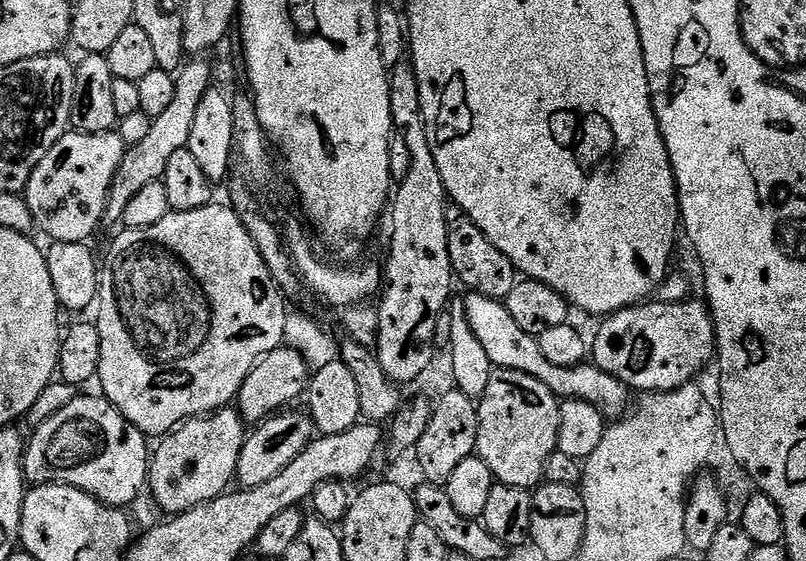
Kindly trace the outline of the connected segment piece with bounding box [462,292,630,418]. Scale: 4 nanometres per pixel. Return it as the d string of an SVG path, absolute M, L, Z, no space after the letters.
M468 292L465 297L462 303L466 310L466 320L470 322L470 328L477 335L478 342L482 342L482 346L486 349L486 355L489 356L493 369L509 368L522 374L530 374L530 378L538 378L538 382L545 384L558 398L581 400L598 406L598 410L605 418L619 418L629 411L630 389L622 382L618 382L618 378L606 374L606 370L591 362L573 368L554 366L554 362L549 362L542 355L539 339L519 328L518 322L514 322L510 310L506 310L502 300L486 298L477 292Z

